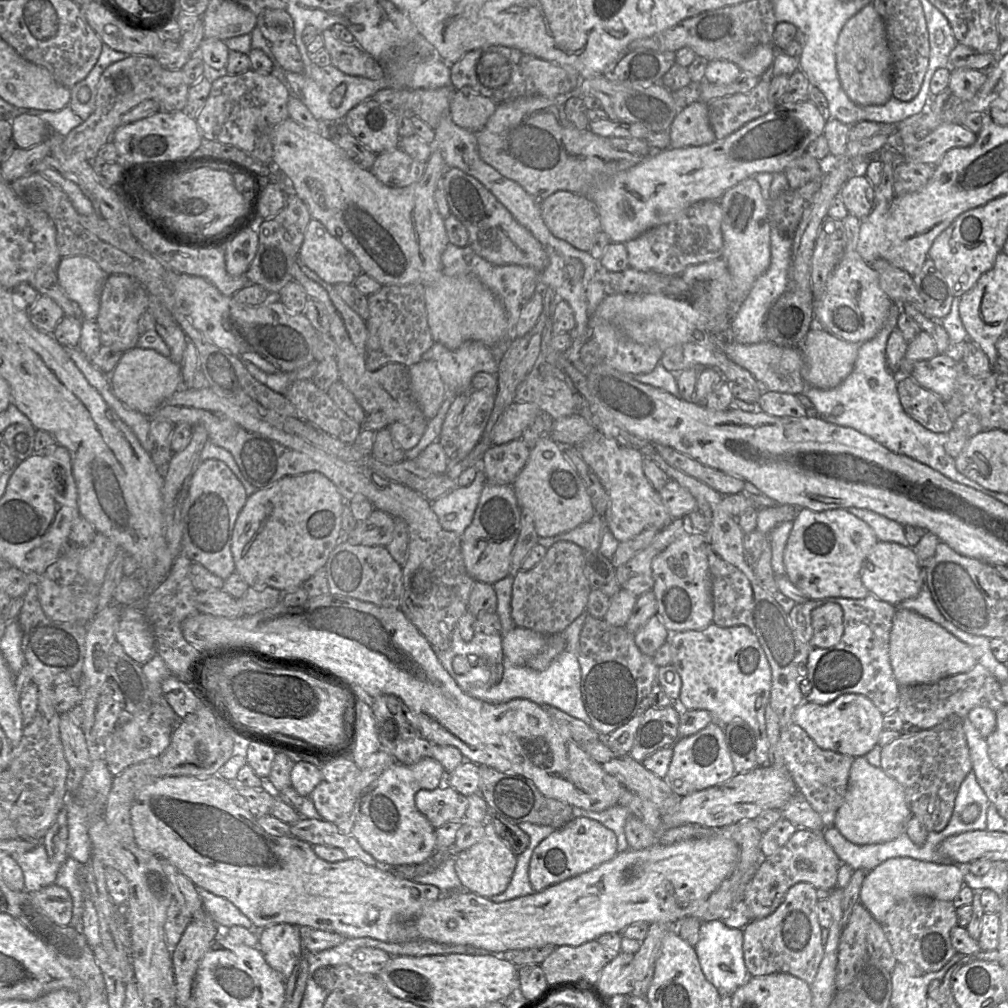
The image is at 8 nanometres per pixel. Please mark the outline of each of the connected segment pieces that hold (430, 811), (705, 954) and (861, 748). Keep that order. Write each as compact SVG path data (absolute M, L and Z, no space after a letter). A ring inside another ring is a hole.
M444 784L435 790L420 790L415 795L417 809L435 828L452 821L462 821L468 807L468 798Z
M722 920L702 922L699 940L694 946L699 964L706 979L716 988L719 995L731 996L750 976L743 955L743 929L729 928Z
M843 694L825 705L803 702L792 714L791 723L802 728L814 743L823 750L863 757L874 746L883 728L883 714L865 696Z

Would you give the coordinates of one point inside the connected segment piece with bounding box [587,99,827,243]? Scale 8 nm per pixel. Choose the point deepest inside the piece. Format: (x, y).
(655, 191)

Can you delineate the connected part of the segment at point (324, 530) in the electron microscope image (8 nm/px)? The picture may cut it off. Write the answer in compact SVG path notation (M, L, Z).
M310 472L285 476L271 486L247 497L232 532L231 551L235 572L253 588L270 587L293 592L324 568L331 552L342 539L342 512L345 500L337 487L323 474Z

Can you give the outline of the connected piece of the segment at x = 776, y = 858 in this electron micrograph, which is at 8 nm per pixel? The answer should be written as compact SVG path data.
M805 828L796 829L782 848L770 857L763 857L763 862L747 886L743 901L751 912L751 919L758 920L772 914L784 901L787 891L799 882L832 891L837 887L840 865L840 859L822 834Z

